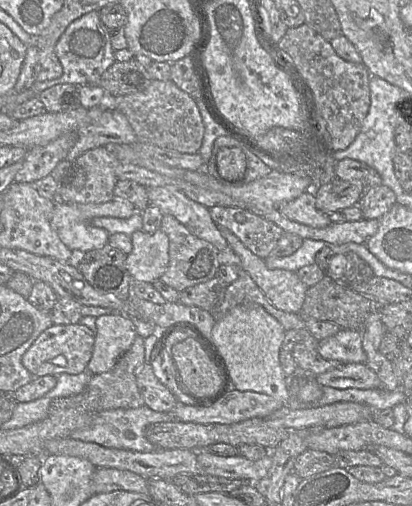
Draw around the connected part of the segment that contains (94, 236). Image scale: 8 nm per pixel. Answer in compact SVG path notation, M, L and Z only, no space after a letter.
M114 198L112 201L101 204L64 203L55 201L50 224L68 249L74 254L83 254L94 249L100 249L108 243L109 233L105 229L92 226L91 220L93 218L114 217L127 219L137 212L139 212L139 210L132 203L119 198Z

